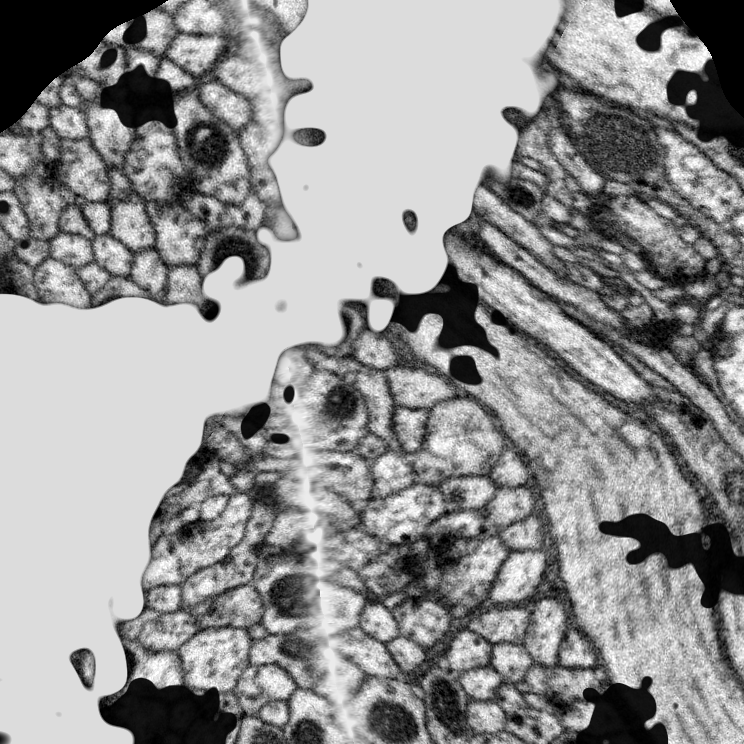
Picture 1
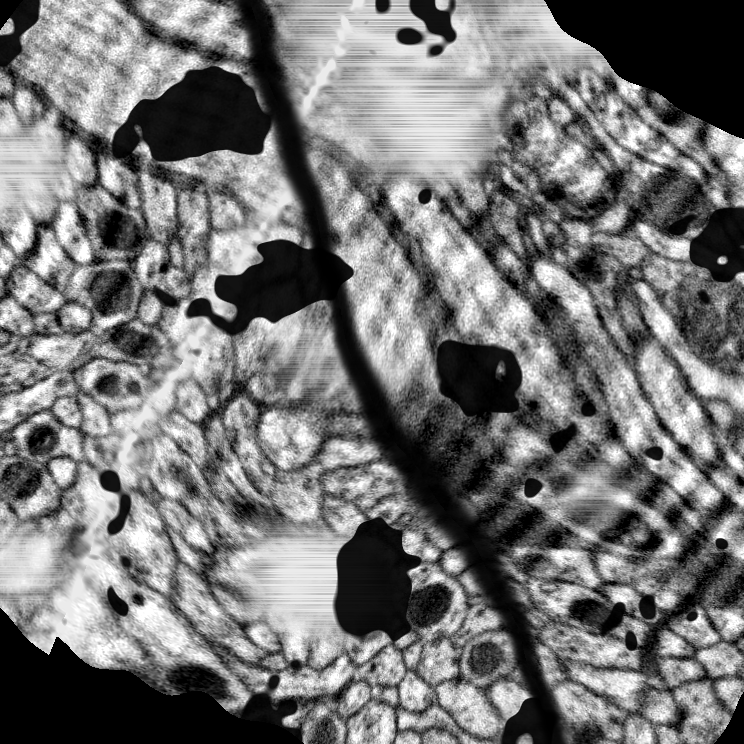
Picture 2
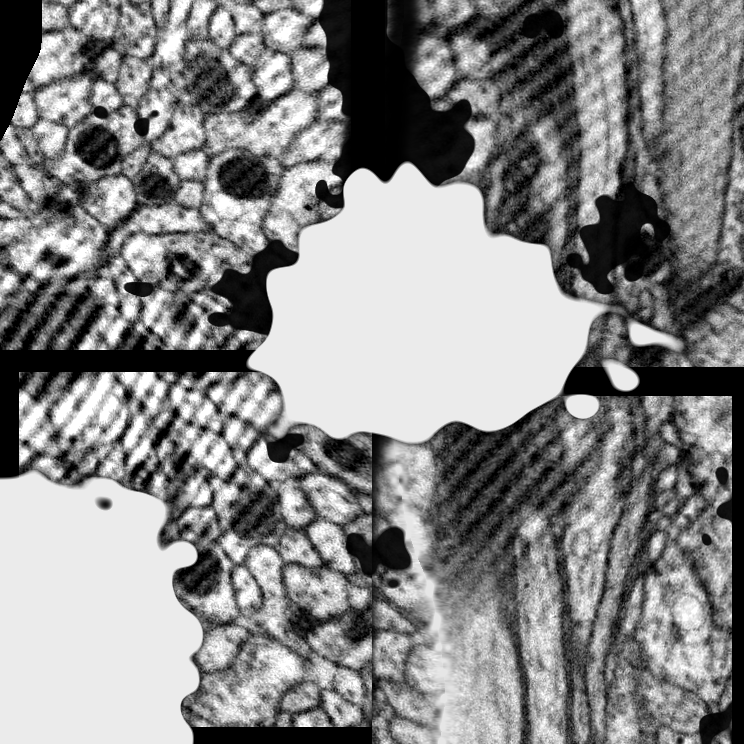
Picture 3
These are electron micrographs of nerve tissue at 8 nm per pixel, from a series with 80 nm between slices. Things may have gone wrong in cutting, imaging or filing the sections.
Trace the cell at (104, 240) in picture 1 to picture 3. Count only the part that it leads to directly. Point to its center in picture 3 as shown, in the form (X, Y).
(269, 69)

